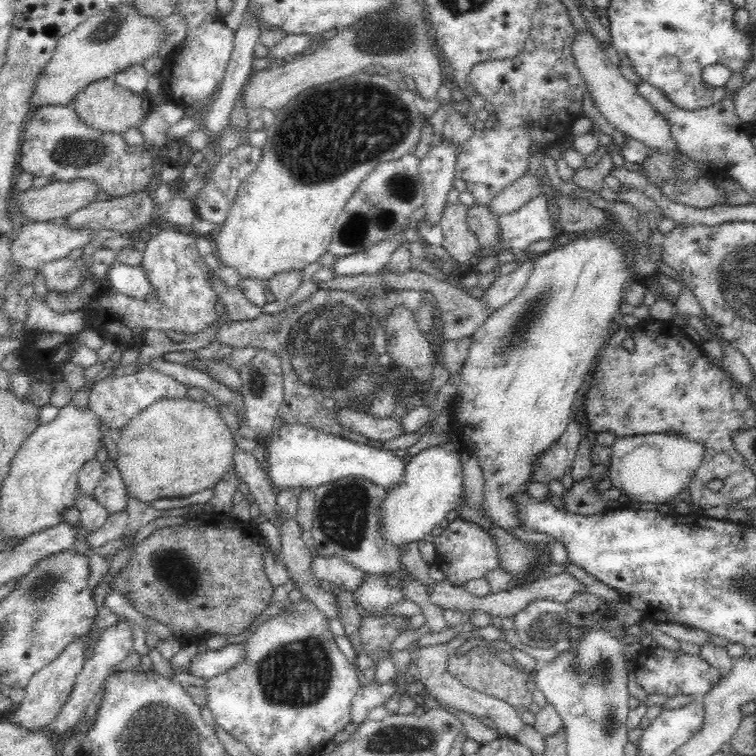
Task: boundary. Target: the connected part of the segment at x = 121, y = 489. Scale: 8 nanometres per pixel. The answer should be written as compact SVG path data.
M108 459L103 464L102 478L94 490L93 497L110 515L126 510L128 494L116 462Z

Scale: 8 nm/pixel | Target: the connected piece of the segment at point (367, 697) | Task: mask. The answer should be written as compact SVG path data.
M395 677L390 678L390 682L386 684L376 684L375 680L372 680L370 684L360 686L350 708L350 729L367 722L368 714L373 709L380 704L384 705L385 700L396 694L397 687L394 685L394 679Z

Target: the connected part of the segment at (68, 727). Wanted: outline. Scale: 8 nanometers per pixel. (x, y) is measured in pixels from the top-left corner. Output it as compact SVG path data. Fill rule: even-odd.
M119 616L118 622L106 630L100 635L97 640L94 653L83 664L83 669L76 677L76 682L68 696L67 704L62 708L60 715L47 727L48 734L53 736L56 742L65 738L65 733L71 731L76 724L78 724L80 718L82 718L84 712L89 706L90 702L94 700L94 696L101 689L107 676L112 673L114 666L118 666L122 660L126 660L128 652L133 650L132 641L132 627L126 618Z

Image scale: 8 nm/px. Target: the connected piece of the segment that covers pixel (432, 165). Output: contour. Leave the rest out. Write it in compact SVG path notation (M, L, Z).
M444 138L430 147L419 161L418 172L424 183L424 206L426 214L422 224L439 225L448 192L455 179L455 164L458 148Z

